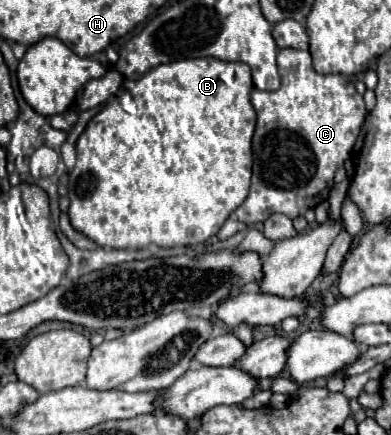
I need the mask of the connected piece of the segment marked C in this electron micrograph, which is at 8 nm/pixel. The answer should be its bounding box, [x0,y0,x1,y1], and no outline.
[235,48,367,224]

